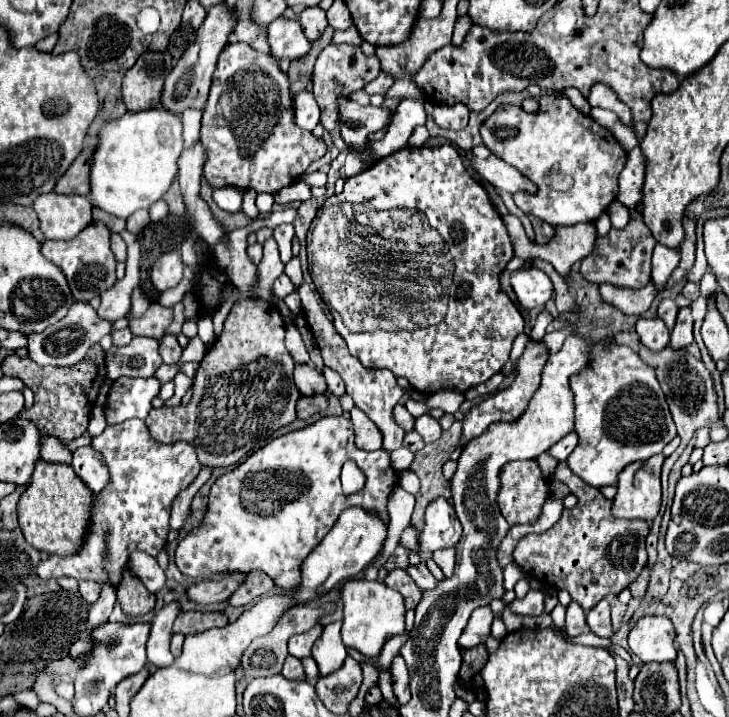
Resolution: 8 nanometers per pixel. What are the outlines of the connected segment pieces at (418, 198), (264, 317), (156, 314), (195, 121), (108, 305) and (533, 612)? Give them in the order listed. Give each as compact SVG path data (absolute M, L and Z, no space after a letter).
M452 144L436 148L406 146L378 160L364 174L346 178L344 192L338 194L336 200L362 202L376 210L406 206L424 212L430 226L446 240L456 266L454 284L448 292L448 312L436 326L412 332L348 332L342 318L334 316L334 326L346 340L350 354L366 368L388 368L394 376L406 378L410 386L422 394L434 394L440 388L466 392L498 374L508 362L514 338L524 330L520 310L502 292L498 282L500 272L514 252L506 224L492 206L486 190L466 172L456 148Z
M246 298L234 304L232 312L224 322L222 334L206 350L192 386L192 400L186 406L156 408L146 416L150 434L162 444L174 444L184 440L196 448L202 466L210 468L232 468L244 456L250 456L264 444L268 444L274 432L296 420L296 400L300 392L292 380L294 360L284 348L284 320L278 308L266 300Z
M158 302L150 304L142 320L130 320L130 330L136 336L148 336L160 340L172 322L172 308L164 308Z
M186 108L182 112L182 120L184 120L184 146L192 146L198 140L198 136L200 136L202 110Z
M127 230L120 235L128 246L125 276L118 280L110 290L100 294L102 304L98 308L98 316L108 318L108 320L118 320L126 316L130 308L130 294L140 282L141 248L138 239Z
M528 592L522 600L514 600L510 604L510 608L516 614L524 614L524 616L540 616L544 612L544 594L542 592Z

